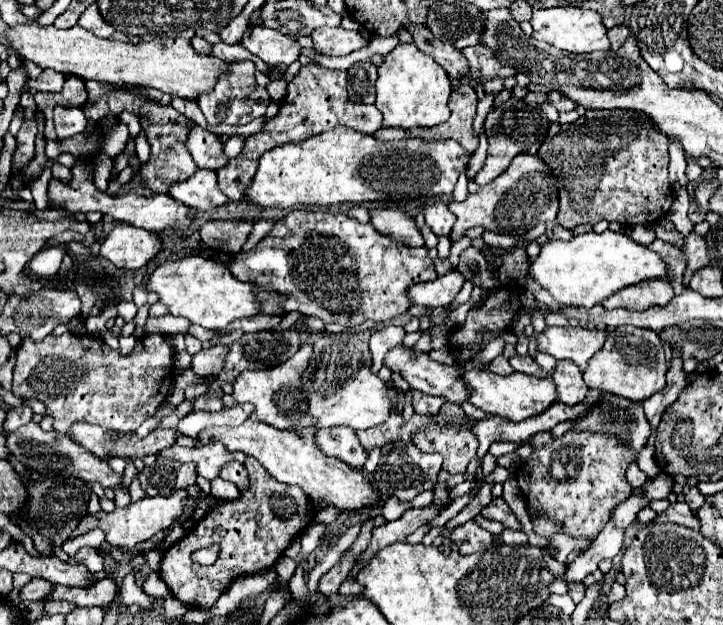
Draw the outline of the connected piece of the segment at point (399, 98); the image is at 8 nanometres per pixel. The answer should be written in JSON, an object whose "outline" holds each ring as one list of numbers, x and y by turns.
{"outline":[[398,43,378,67,376,107,384,115,384,127,434,127,448,121,450,109,446,103,450,93,452,81,446,69,422,53,416,43]]}

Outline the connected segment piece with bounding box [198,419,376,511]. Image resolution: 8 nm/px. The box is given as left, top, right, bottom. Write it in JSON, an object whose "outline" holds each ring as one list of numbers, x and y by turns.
{"outline":[[246,419,240,427,208,427,200,433,198,439,200,445,220,441,224,443,224,447,228,447,228,451,244,451,246,455,252,455,270,471,272,477,276,477,282,483,298,485,312,501,334,505,340,511,370,505,376,499,376,495,368,479,358,469,348,467,344,461,324,455,312,441,314,433,316,433,314,429,278,431,276,427,268,427,266,423]]}

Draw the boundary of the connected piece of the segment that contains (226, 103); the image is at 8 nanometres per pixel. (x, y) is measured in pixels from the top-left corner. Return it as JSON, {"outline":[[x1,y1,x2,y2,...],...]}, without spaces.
{"outline":[[240,59,240,61,230,61,226,63,226,71,220,73,220,79,216,81,216,87,212,93,204,93,200,95,200,99,196,99,196,103,200,105,208,125,246,125,252,119,260,117,266,113,268,105,270,105,270,97,266,87,260,87,256,83,256,65,250,59]]}

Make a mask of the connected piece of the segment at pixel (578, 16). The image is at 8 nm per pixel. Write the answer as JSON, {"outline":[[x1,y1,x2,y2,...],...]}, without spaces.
{"outline":[[552,7,552,9,534,9,532,27,536,31,550,31,546,35,534,35,538,41,546,41,556,49,564,49,570,53,592,53,592,51,608,51,610,41,606,37,606,27,602,25,602,17,596,11,586,11,580,7]]}

